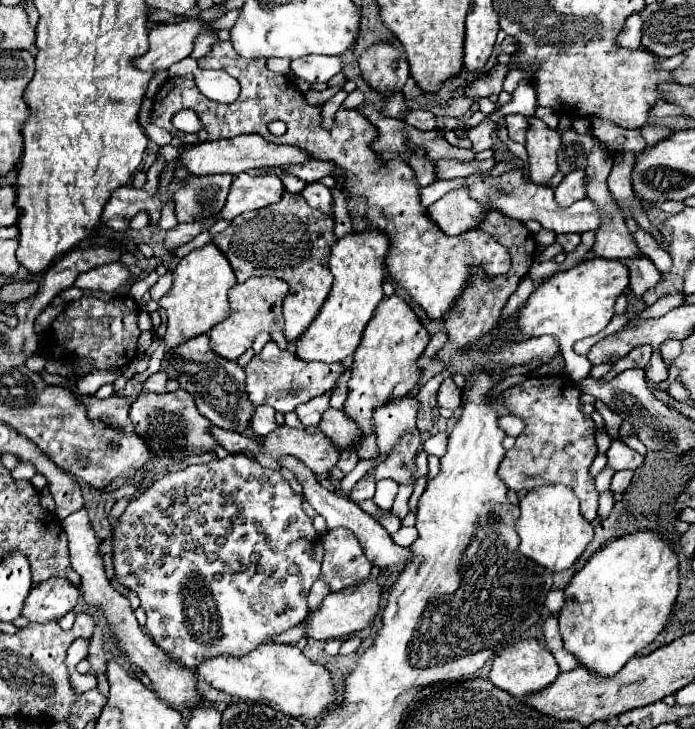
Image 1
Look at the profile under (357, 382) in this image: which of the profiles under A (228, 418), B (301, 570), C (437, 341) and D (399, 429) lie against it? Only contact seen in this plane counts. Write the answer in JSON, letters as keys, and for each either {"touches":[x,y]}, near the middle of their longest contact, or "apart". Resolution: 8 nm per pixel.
{"A":"apart","B":"apart","C":{"touches":[427,344]},"D":{"touches":[371,415]}}

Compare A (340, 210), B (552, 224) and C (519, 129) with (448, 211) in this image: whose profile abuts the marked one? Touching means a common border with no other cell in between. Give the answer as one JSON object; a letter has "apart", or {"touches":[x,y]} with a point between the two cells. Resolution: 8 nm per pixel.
{"A":"apart","B":{"touches":[477,199]},"C":"apart"}

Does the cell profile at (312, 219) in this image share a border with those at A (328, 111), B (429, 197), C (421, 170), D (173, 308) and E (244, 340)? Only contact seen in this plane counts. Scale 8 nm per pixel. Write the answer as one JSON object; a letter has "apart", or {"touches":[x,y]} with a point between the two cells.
{"A":"apart","B":"apart","C":"apart","D":{"touches":[225,258]},"E":{"touches":[285,295]}}

